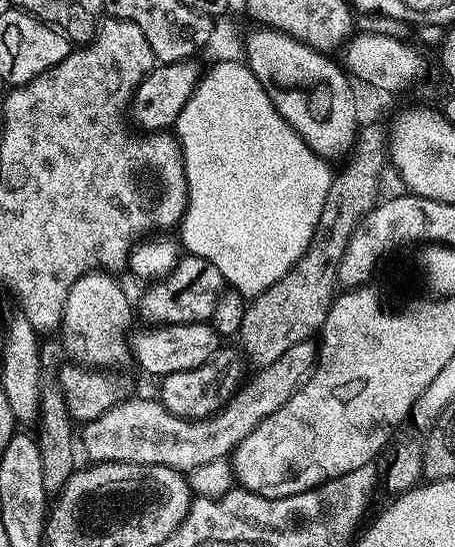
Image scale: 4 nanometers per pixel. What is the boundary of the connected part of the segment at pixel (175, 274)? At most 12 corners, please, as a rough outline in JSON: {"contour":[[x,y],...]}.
{"contour":[[189,254],[149,282],[152,325],[211,320],[226,290],[218,265]]}

